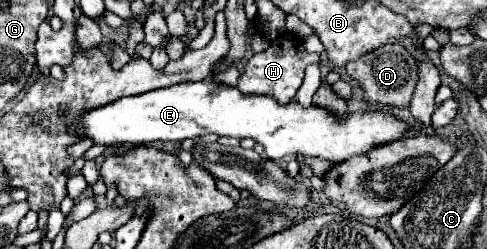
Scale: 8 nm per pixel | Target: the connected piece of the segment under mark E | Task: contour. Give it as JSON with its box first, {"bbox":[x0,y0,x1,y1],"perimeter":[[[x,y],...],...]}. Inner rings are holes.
{"bbox":[70,77,406,163],"perimeter":[[[212,77],[196,83],[180,83],[148,91],[142,95],[122,97],[108,105],[84,111],[78,123],[70,125],[70,131],[80,139],[90,139],[94,145],[142,145],[154,141],[184,141],[198,139],[208,133],[228,137],[252,137],[264,145],[266,155],[278,161],[284,155],[310,155],[340,163],[352,155],[366,153],[368,149],[396,141],[406,125],[386,111],[352,113],[344,119],[336,119],[326,109],[310,105],[304,109],[300,103],[278,105],[272,97],[244,97],[236,87],[226,87]]]}

